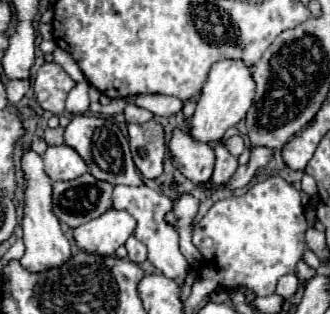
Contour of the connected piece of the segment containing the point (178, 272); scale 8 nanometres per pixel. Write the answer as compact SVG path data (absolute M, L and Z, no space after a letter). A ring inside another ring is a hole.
M116 185L114 189L114 209L124 209L128 213L134 215L134 219L138 221L136 225L136 239L140 239L146 247L148 247L148 261L168 279L176 281L180 287L184 287L184 279L188 275L190 263L186 261L186 257L180 253L180 237L178 237L178 229L174 225L170 225L166 221L166 213L172 211L172 201L160 193L154 191L146 185L142 187L128 187L128 185Z

